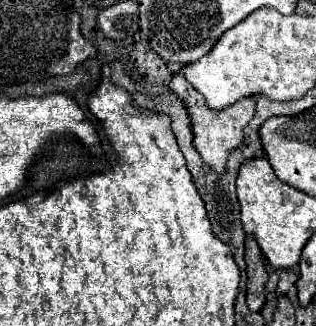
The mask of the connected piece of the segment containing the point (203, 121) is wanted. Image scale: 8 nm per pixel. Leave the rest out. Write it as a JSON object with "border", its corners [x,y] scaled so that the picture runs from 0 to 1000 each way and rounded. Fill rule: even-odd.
{"border":[[[551,224],[544,248],[538,248],[538,273],[544,285],[576,310],[576,322],[595,340],[595,359],[608,365],[608,408],[614,408],[614,451],[633,469],[633,482],[646,488],[646,500],[671,518],[671,531],[684,537],[709,537],[715,531],[715,500],[722,482],[741,457],[753,457],[772,433],[772,390],[785,383],[785,371],[804,359],[804,328],[810,328],[810,304],[778,298],[772,310],[753,310],[747,322],[728,322],[722,334],[696,334],[696,347],[671,347],[646,310],[646,298],[633,298],[633,285],[620,285],[620,273],[608,273],[608,261],[595,248],[582,248],[582,236],[570,236],[570,224]]]}

